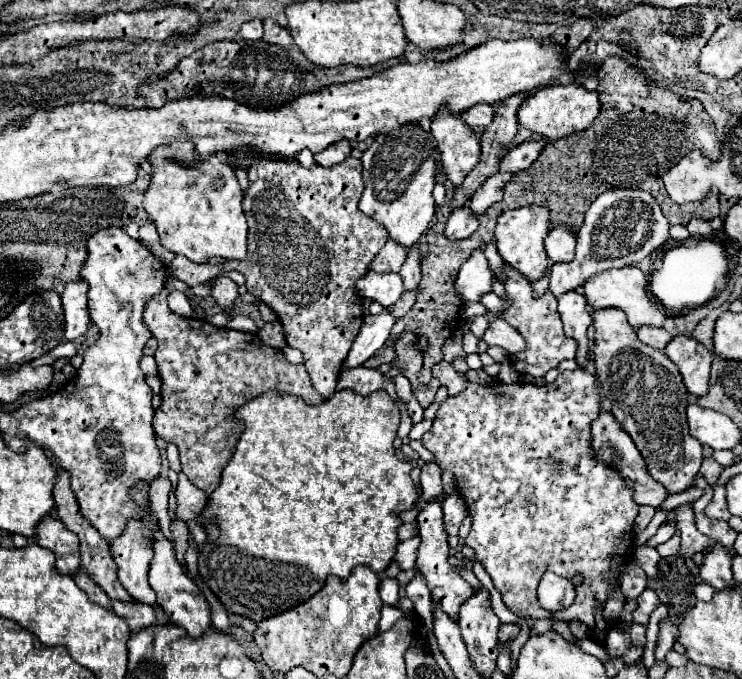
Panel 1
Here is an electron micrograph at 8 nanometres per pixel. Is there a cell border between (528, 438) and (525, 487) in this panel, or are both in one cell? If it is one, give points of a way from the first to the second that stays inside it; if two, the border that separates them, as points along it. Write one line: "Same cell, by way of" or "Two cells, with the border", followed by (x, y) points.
Same cell, by way of (525, 447), (520, 474), (523, 484)

